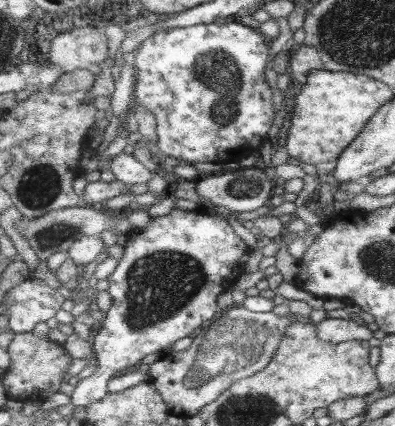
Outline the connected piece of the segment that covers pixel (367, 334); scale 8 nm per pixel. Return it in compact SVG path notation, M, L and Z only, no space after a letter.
M328 317L316 325L319 337L326 342L340 344L351 340L372 340L374 330L370 330L367 324L358 324L351 320Z

